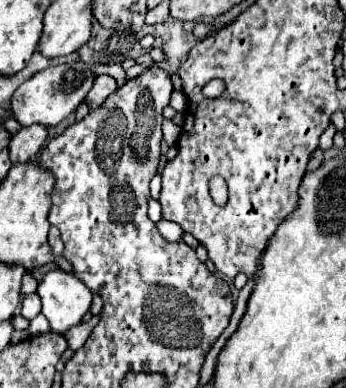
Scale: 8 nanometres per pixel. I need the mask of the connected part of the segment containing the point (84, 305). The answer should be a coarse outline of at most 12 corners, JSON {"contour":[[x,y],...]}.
{"contour":[[63,270],[39,282],[43,314],[65,334],[91,312],[93,292]]}

